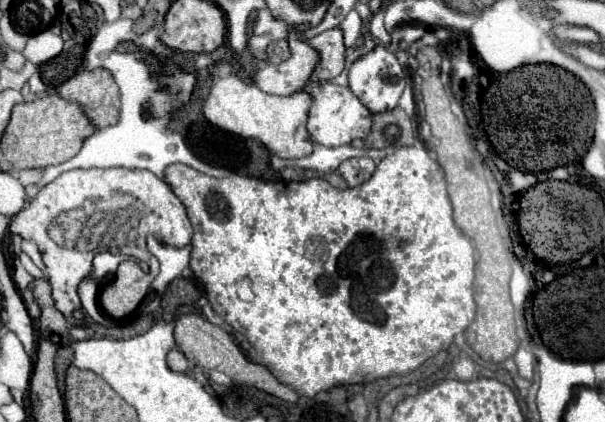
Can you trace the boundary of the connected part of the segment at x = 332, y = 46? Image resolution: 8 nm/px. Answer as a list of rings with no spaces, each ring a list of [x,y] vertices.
[[[334,27],[332,31],[324,31],[314,39],[310,39],[308,43],[320,53],[320,63],[314,69],[310,81],[330,81],[342,73],[346,65],[346,45],[340,27]]]

